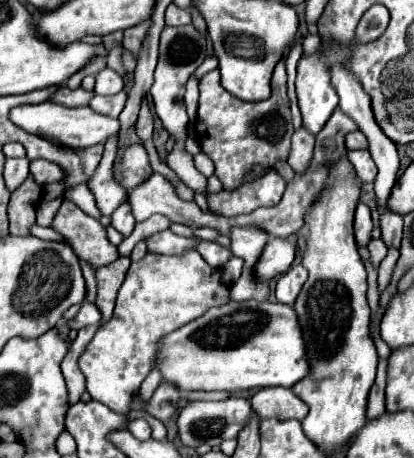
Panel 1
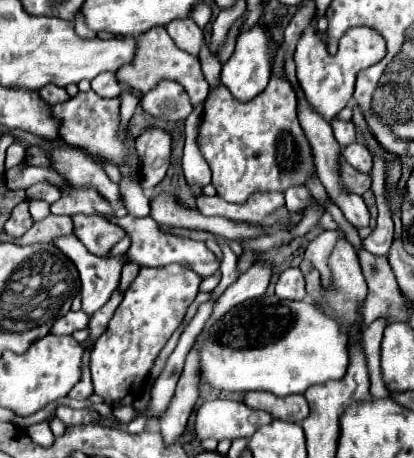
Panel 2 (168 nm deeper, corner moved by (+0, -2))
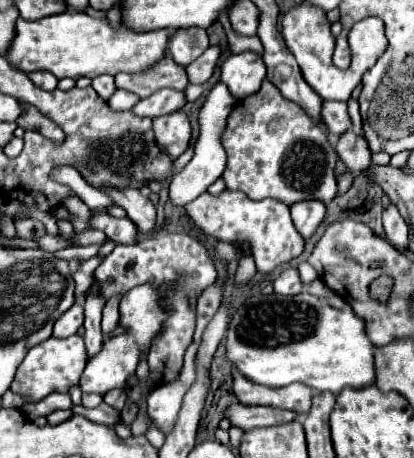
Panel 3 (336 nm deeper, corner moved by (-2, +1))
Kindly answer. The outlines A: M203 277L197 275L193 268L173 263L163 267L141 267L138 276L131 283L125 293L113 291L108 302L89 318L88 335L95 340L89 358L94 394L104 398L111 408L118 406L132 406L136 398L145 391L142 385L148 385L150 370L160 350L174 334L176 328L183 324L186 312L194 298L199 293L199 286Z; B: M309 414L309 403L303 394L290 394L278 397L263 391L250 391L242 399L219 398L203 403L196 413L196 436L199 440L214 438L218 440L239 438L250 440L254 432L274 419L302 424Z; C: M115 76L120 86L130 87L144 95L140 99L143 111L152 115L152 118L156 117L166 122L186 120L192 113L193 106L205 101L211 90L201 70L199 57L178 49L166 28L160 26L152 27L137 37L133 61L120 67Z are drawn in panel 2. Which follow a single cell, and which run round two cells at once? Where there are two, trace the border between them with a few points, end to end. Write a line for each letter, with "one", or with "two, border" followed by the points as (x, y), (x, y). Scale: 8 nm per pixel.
A: two, border (123, 293), (121, 301), (107, 322), (106, 328), (96, 339)
B: two, border (241, 400), (252, 408), (266, 410), (275, 418)
C: two, border (144, 95), (160, 80), (170, 79), (177, 82), (183, 88), (192, 106)

